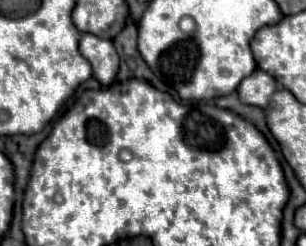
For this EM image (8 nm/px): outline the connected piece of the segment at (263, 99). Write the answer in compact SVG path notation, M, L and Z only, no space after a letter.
M255 70L251 76L247 76L239 88L237 88L237 94L239 94L239 100L243 104L253 104L253 106L259 106L259 108L265 108L273 96L273 92L277 90L277 82L271 74L263 72L263 70Z

